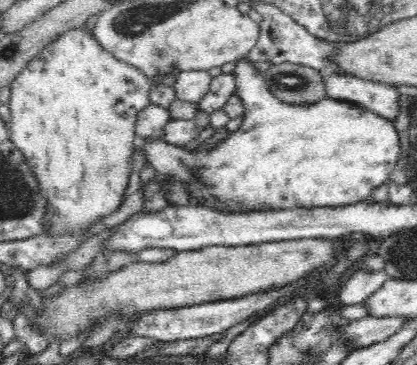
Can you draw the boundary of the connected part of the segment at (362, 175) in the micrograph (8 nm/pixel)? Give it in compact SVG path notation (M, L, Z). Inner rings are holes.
M246 57L236 61L233 74L235 92L244 106L243 122L222 143L196 152L195 149L186 150L172 145L164 138L137 140L137 147L142 148L147 163L154 167L158 177L172 177L175 183L188 184L192 203L209 206L219 212L229 209L231 214L284 211L296 207L340 207L370 200L376 187L390 181L389 176L400 157L398 130L392 120L346 100L324 98L311 104L284 103L272 93L263 72Z

